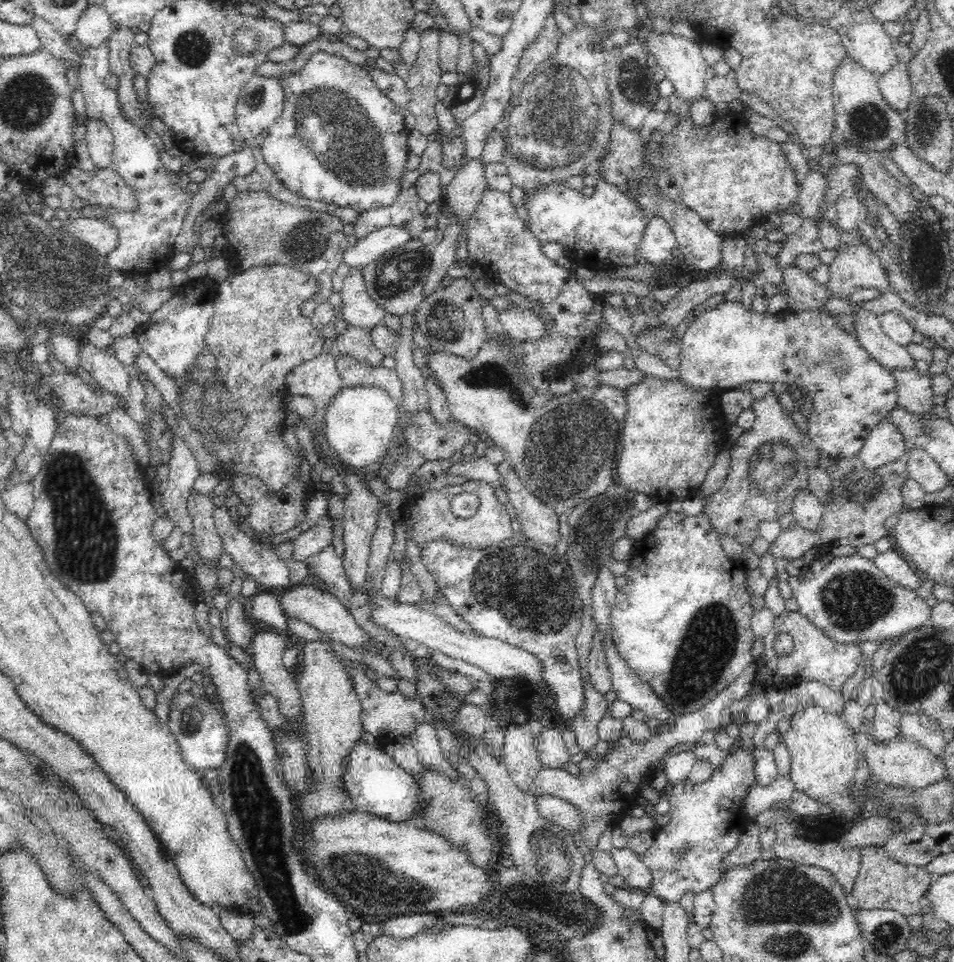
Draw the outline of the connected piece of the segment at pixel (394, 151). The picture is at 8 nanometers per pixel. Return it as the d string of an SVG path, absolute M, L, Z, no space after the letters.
M318 51L314 52L310 58L308 58L306 64L298 72L280 75L277 79L280 81L284 91L283 111L280 116L276 118L276 122L268 126L266 133L263 134L264 141L262 143L264 160L273 170L276 178L279 178L280 182L282 182L290 192L300 195L301 197L324 202L324 204L328 206L350 207L359 213L368 212L368 210L376 210L376 208L386 208L386 206L394 204L398 192L402 189L400 180L402 180L402 175L406 172L406 160L408 160L409 153L407 140L410 130L404 125L405 111L391 98L388 98L388 95L384 94L383 90L378 88L378 85L374 83L374 79L370 77L368 67L363 68L350 63L340 56Z

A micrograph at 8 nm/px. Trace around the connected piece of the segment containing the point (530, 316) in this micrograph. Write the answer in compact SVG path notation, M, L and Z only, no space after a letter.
M517 307L499 312L499 327L520 341L535 342L548 336L546 322L534 311Z

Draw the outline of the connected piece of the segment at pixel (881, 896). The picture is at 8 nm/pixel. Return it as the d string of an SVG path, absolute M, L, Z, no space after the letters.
M866 846L861 851L859 874L855 878L850 896L855 910L884 909L913 915L921 912L920 900L928 892L934 878L924 867L894 862L881 846Z

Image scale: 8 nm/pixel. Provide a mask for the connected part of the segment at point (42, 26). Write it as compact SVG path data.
M40 16L32 18L32 26L34 31L40 38L42 48L46 49L54 58L57 58L61 63L69 62L65 67L78 69L81 65L81 59L76 49L68 47L65 39Z

